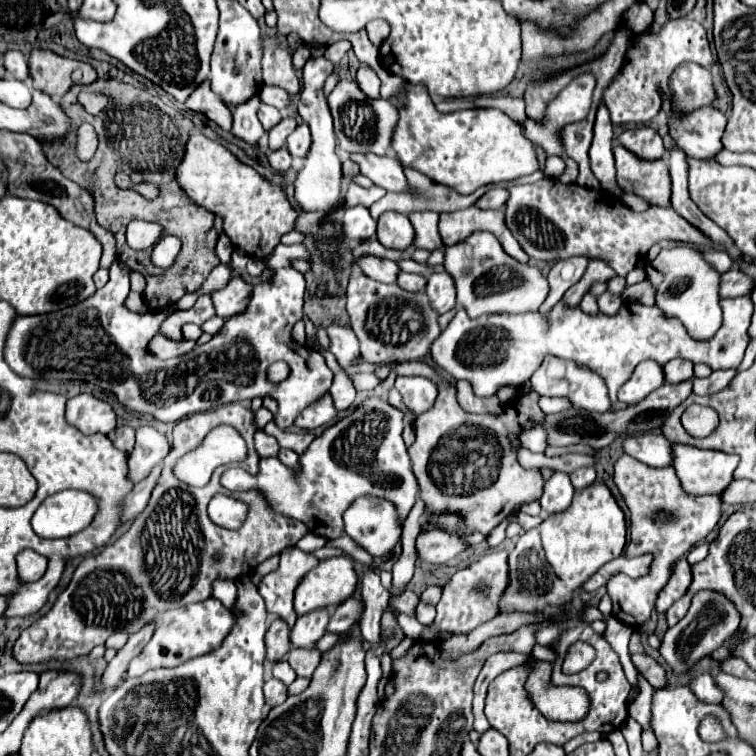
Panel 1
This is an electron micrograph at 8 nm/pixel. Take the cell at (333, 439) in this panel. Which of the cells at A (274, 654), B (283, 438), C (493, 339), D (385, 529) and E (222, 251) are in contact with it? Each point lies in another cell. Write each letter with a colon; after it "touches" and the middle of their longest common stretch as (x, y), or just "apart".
A: apart
B: touches (308, 446)
C: apart
D: touches (374, 496)
E: apart

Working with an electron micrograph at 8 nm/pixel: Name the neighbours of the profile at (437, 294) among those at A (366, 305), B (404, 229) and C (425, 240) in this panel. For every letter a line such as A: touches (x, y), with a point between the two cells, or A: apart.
A: touches (431, 303)
B: apart
C: apart

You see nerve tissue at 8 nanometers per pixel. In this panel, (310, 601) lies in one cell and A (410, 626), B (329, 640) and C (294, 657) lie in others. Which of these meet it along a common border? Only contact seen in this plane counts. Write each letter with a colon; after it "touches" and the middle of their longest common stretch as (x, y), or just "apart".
A: apart
B: apart
C: apart

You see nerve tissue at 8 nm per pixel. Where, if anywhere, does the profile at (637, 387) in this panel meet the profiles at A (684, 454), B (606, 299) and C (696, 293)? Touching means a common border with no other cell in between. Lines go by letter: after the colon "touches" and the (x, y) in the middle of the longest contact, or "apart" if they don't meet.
A: apart
B: apart
C: apart

